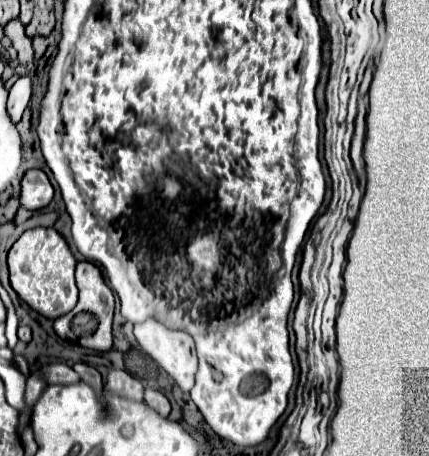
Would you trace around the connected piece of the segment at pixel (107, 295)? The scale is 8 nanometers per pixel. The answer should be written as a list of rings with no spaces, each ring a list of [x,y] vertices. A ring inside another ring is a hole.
[[[91,261],[77,263],[75,280],[77,287],[79,287],[79,301],[69,313],[55,319],[55,325],[53,325],[55,333],[61,339],[67,339],[67,341],[73,341],[73,343],[79,341],[81,347],[89,347],[93,351],[103,351],[105,353],[113,347],[113,333],[111,333],[113,309],[115,309],[113,291],[107,287],[101,271]]]

